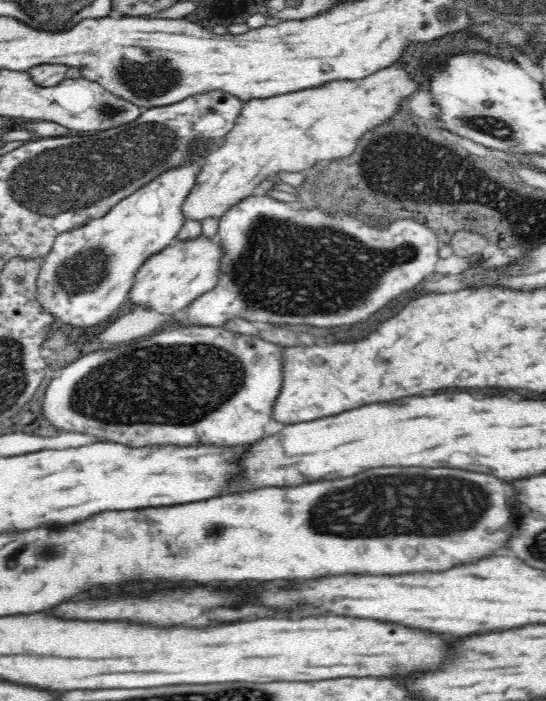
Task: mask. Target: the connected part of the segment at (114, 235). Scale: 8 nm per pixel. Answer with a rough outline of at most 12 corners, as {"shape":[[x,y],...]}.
{"shape":[[202,160],[56,237],[35,282],[53,320],[90,328],[174,243]]}

